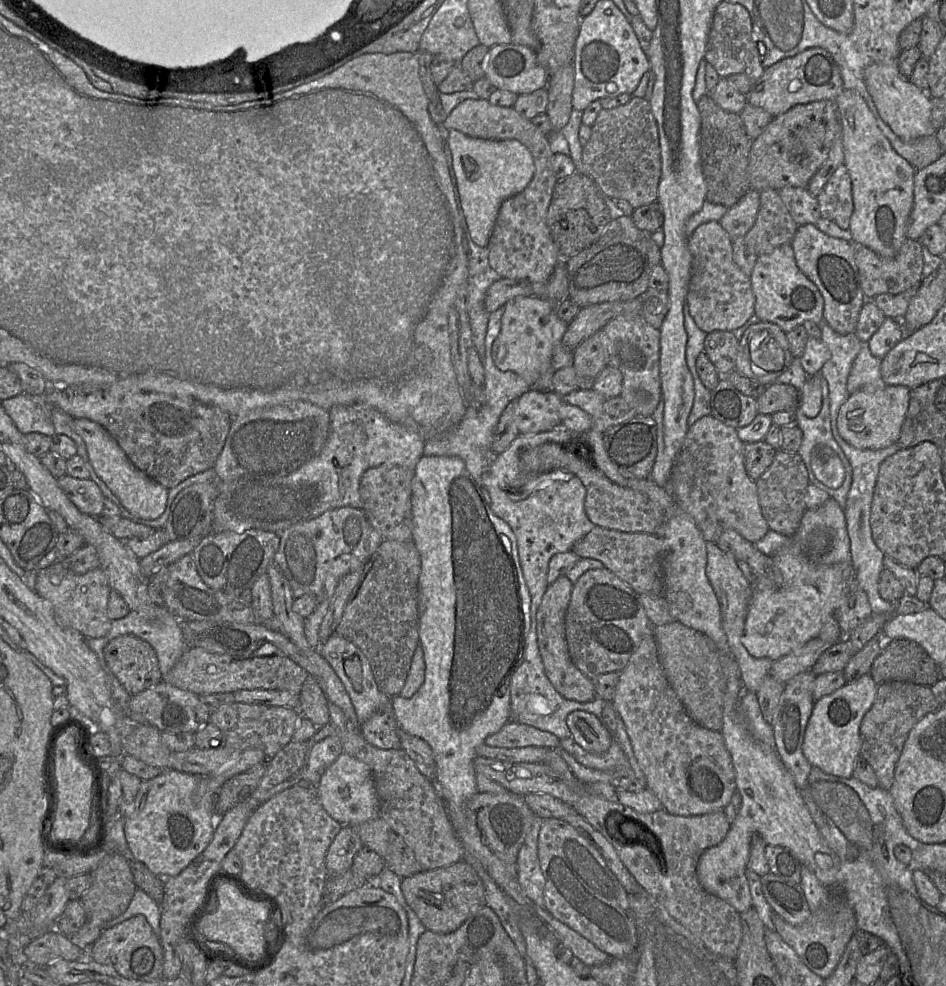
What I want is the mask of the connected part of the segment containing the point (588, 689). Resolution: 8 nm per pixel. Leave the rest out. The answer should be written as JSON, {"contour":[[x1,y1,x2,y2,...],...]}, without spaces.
{"contour":[[560,576,548,585,536,613,537,642,545,674,555,690,568,700,588,702,596,697,594,685,592,680,573,664,565,636,565,614,572,588,573,583,566,576]]}

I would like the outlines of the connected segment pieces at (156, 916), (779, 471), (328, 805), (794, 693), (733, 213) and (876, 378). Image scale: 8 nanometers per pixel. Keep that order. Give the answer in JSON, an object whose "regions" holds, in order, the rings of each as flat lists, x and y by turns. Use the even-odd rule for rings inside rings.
{"regions":[[[136,888,133,898,126,911,117,918,109,921,106,924,106,929,111,928,136,915,143,915,153,928,155,934,160,938,160,905,140,888]],[[777,450,771,465,756,480,762,516,770,530,788,537,795,534,807,509,805,492,808,484,808,472,799,454]],[[344,752,322,775,316,793,326,812,341,825,360,824,379,817,380,802,369,766]],[[809,670,796,675,785,683,774,714,773,730,776,752,782,763,792,774,798,790,806,786,812,769,812,765,803,754,802,746,807,723,811,716,815,702,813,698,815,679,816,675]],[[750,189,719,220,722,228,735,239,744,237,754,225,760,207,760,192]],[[862,345,853,361,848,379,847,391,852,394,858,390,874,392,886,386,880,375,881,359,872,355,868,345]]]}

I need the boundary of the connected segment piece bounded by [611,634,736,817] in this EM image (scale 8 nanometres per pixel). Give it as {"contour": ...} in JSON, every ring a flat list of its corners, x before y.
{"contour":[[654,634,643,638,626,667,619,673,611,702,625,725,634,755,645,776,645,787,659,799,663,811,689,817,724,810,736,791,731,755,720,732,700,726,686,713,663,672]]}

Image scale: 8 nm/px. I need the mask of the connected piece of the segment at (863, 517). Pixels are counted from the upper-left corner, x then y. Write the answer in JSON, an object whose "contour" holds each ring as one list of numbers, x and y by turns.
{"contour":[[833,421,831,430,833,438,848,459,852,469,852,481,847,495,844,514,850,542,850,562,855,573,855,585,866,593,872,613,893,615,894,603,884,600,879,594,879,578,881,571,884,569,884,554,872,538,870,511,879,467,887,457,899,450,899,446,897,443,894,443,879,450,861,450,854,448,841,438,837,429,837,421]]}

